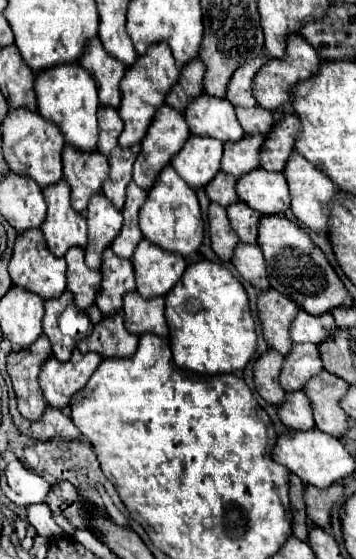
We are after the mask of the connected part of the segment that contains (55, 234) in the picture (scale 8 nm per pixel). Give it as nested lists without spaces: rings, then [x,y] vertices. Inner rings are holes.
[[[60,180],[58,184],[44,190],[44,198],[48,204],[48,216],[40,230],[44,232],[48,250],[62,258],[72,246],[86,248],[86,218],[78,216],[78,212],[74,212],[70,206],[70,186]]]

